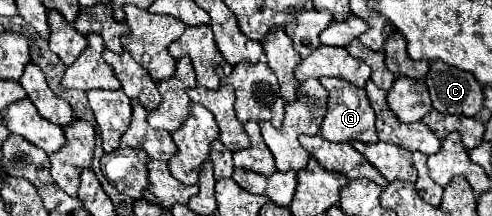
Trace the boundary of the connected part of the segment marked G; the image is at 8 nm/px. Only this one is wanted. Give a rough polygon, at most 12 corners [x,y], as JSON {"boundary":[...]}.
{"boundary":[[320,78],[330,94],[320,134],[330,142],[378,142],[364,90]]}

